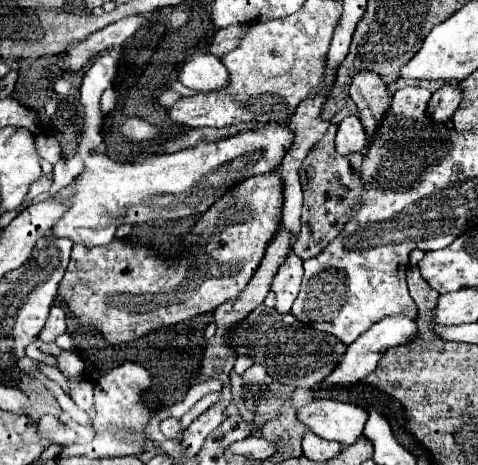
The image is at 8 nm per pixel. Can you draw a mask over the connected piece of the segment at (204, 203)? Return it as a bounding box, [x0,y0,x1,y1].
[53,54,293,248]

